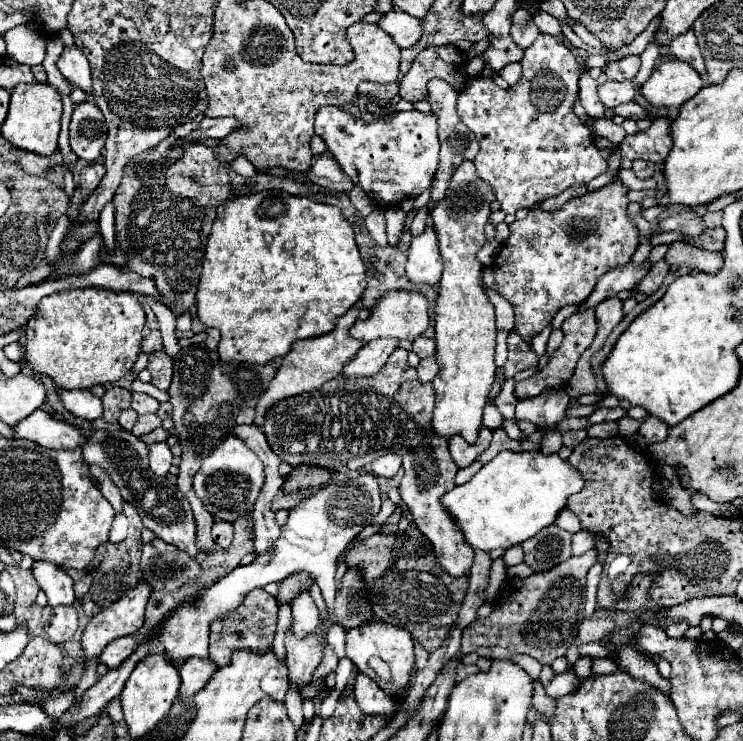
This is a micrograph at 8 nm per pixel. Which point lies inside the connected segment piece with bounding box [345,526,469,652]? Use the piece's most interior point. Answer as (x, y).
(412, 591)

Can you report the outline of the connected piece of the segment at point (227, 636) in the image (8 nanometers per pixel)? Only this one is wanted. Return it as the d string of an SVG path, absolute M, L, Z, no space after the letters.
M255 588L245 596L243 604L235 612L211 624L209 656L219 666L225 666L235 650L247 648L251 652L269 652L273 648L275 630L277 630L277 600L271 594L267 594L263 588Z

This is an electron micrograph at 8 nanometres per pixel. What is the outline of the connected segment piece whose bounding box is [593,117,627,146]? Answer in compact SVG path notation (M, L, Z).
M604 117L595 120L593 124L597 132L597 137L605 138L618 146L620 146L627 135L621 125L617 125L612 120Z

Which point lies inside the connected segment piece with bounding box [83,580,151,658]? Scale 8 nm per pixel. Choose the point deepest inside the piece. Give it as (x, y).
(126, 617)

